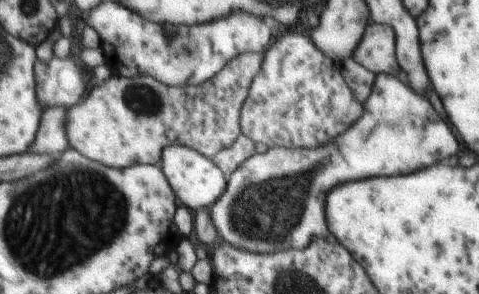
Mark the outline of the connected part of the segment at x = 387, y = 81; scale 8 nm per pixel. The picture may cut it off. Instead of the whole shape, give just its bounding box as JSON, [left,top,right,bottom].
[210,74,458,253]

